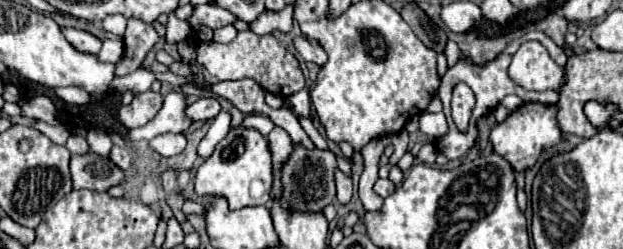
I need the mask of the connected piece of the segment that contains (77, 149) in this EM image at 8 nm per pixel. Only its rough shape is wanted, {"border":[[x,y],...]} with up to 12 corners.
{"border":[[71,135],[65,147],[71,153],[89,151],[87,139]]}

